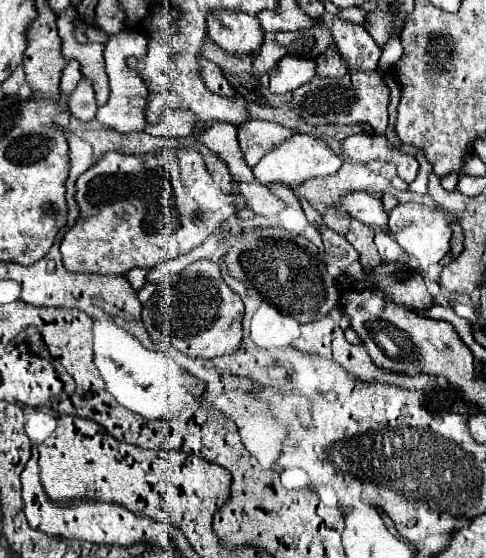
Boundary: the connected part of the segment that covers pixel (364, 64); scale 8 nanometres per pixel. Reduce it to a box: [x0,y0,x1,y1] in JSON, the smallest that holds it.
[331,18,382,72]

